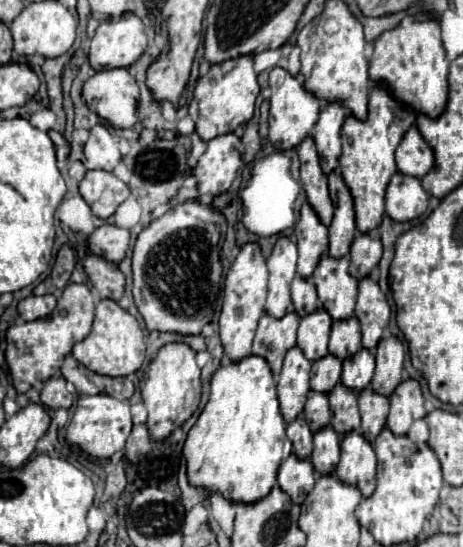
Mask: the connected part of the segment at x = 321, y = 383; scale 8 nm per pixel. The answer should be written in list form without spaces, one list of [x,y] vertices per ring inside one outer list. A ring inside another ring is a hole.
[[[326,355],[322,359],[316,359],[312,363],[312,375],[310,375],[310,387],[320,393],[328,393],[338,381],[342,373],[342,359],[336,355]]]

